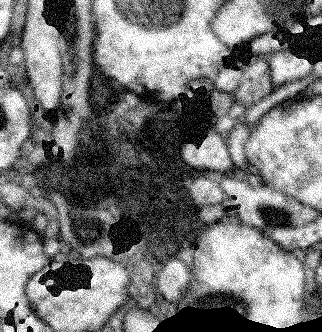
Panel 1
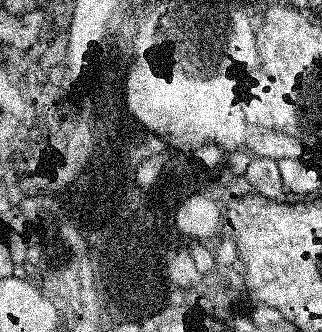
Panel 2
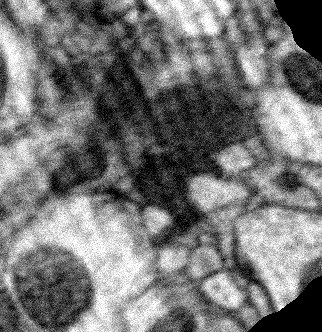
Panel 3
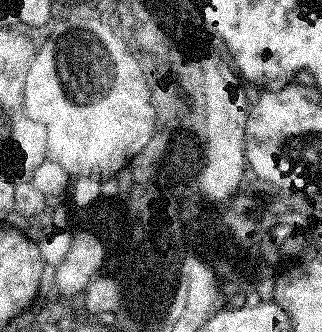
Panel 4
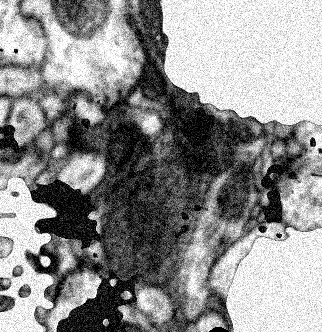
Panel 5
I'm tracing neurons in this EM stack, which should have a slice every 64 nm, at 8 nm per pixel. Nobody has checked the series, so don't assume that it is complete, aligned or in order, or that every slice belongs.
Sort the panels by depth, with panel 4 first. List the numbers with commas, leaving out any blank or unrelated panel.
4, 3, 1, 5, 2

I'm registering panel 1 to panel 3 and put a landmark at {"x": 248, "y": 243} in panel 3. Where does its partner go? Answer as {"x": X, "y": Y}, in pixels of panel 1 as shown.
{"x": 269, "y": 134}

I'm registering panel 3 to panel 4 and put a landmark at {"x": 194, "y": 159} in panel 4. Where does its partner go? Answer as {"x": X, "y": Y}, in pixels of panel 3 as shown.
{"x": 69, "y": 158}

